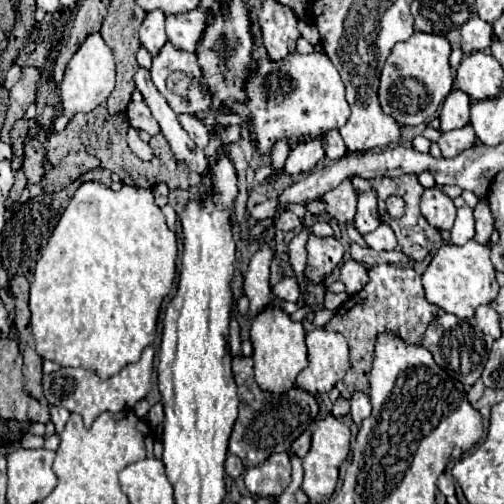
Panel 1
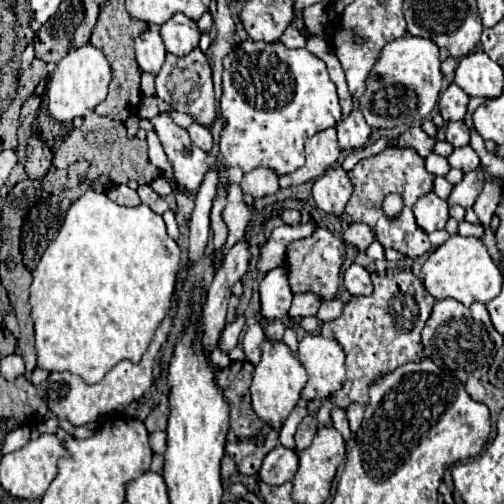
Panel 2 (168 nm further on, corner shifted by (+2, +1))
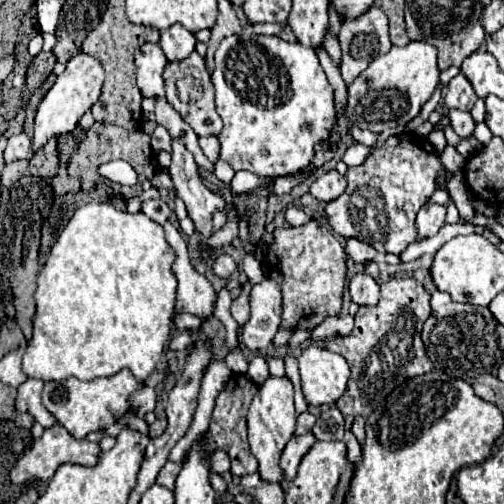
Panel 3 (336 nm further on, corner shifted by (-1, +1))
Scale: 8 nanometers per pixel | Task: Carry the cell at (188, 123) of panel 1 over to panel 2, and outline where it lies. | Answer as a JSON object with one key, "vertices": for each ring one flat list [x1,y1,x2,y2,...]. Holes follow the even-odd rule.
{"vertices":[[191,123,191,127,187,129,189,135,191,135,191,141,195,145,199,145,203,151,209,151,211,145,213,145,213,139,211,139,211,133,205,125,197,125,197,123]]}

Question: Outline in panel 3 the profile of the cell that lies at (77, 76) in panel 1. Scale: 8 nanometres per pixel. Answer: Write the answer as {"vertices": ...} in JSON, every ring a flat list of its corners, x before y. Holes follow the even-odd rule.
{"vertices":[[76,53,68,65,66,71,62,75,58,75,56,83,52,85,52,89,46,93,46,97,40,101,38,111,36,111,36,119,34,119,34,139,32,139,32,153,38,153,46,141,54,135,64,135,74,131,74,127,78,125,80,117,100,99,100,89,104,83,104,69,100,65,100,61,96,61,94,57,86,55,86,53]]}

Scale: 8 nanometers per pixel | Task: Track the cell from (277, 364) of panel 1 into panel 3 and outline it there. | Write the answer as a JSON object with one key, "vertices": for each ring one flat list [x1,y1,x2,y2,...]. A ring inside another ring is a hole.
{"vertices":[[268,377,266,383,258,389,250,411,248,411,248,445,252,455,258,459,258,473,268,483,282,483,284,473,280,469,280,453,284,451,288,439,294,435,296,411,292,397,292,383,288,377]]}

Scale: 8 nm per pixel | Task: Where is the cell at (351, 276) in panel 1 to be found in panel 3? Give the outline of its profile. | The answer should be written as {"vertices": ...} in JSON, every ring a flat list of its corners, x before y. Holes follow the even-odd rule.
{"vertices":[[362,273,350,281,350,295,356,305,372,307,380,299,380,285,370,275]]}

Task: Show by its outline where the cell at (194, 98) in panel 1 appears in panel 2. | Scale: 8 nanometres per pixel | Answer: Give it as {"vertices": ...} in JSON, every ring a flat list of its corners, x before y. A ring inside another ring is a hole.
{"vertices":[[193,49,187,57,177,57,167,53,165,63,155,77,155,85,157,85,157,97,171,103,175,111,187,113,195,119,195,123,211,127,211,123,215,121,215,91,213,91,209,59,201,49]]}

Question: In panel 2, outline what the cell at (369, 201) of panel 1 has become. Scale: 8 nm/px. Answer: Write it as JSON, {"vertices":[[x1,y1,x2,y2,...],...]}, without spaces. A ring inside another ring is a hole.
{"vertices":[[365,223,349,225,349,229,343,233,343,237,345,237,347,243,355,245,359,251,363,251,365,247,369,247,375,241,373,229,369,229,369,225,365,225]]}

